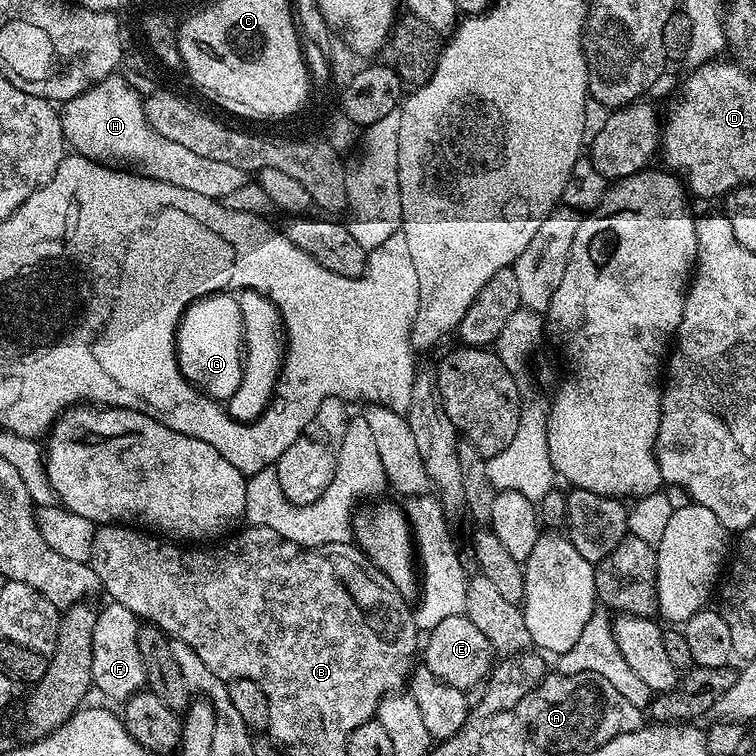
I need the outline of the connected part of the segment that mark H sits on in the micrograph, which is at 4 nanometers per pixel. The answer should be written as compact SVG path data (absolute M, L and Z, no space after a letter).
M120 74L107 76L93 88L88 88L82 94L63 101L59 109L60 125L67 147L73 153L85 156L88 160L97 162L116 162L125 160L128 164L137 164L139 171L154 180L170 182L170 186L182 186L182 190L194 190L194 194L202 194L211 200L227 201L227 196L236 196L244 188L244 183L250 180L249 173L238 170L238 166L229 166L227 162L214 162L214 158L202 158L202 154L194 154L187 146L179 142L170 142L170 138L162 138L158 130L150 126L144 113L144 102L141 93L134 91L131 79Z

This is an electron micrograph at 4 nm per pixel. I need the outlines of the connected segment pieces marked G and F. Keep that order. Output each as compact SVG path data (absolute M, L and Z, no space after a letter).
M228 292L212 293L190 304L177 328L177 360L188 381L217 402L227 402L244 374L244 341L238 299Z
M113 602L106 603L105 608L101 607L96 613L96 625L94 626L94 648L92 650L92 683L95 691L102 695L109 696L112 700L123 702L135 692L145 687L144 663L142 654L138 654L138 630L141 621L127 608Z

